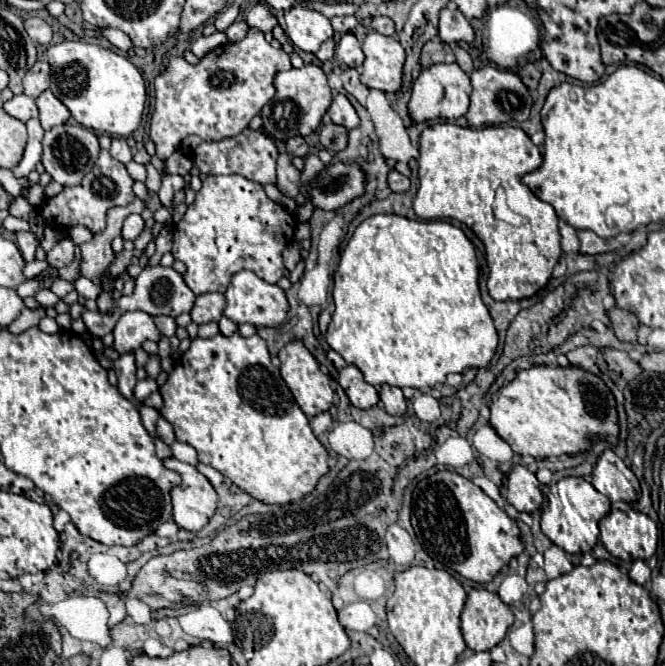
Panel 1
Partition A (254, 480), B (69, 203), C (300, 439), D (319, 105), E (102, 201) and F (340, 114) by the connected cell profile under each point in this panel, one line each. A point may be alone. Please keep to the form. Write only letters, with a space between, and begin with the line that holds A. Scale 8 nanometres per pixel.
A C
B E
D
F

